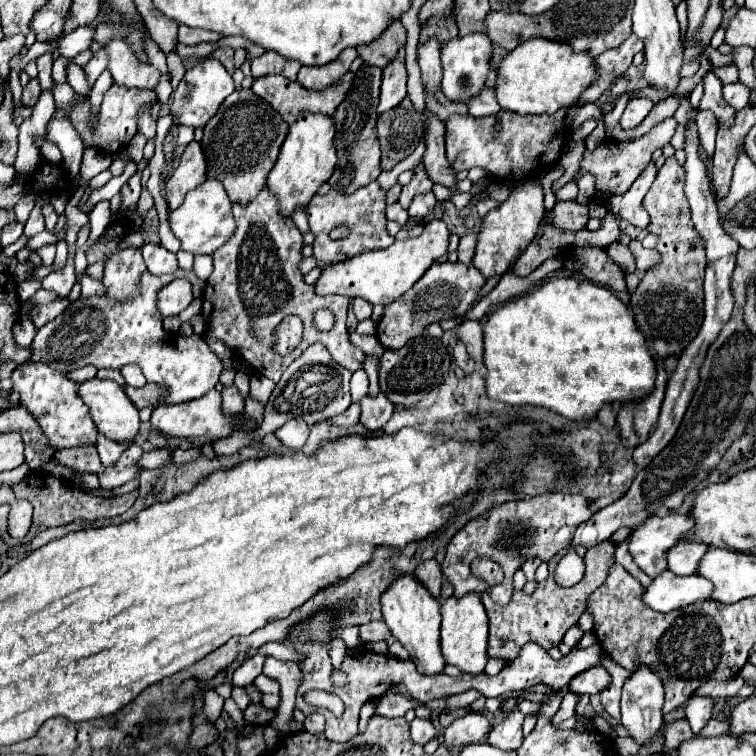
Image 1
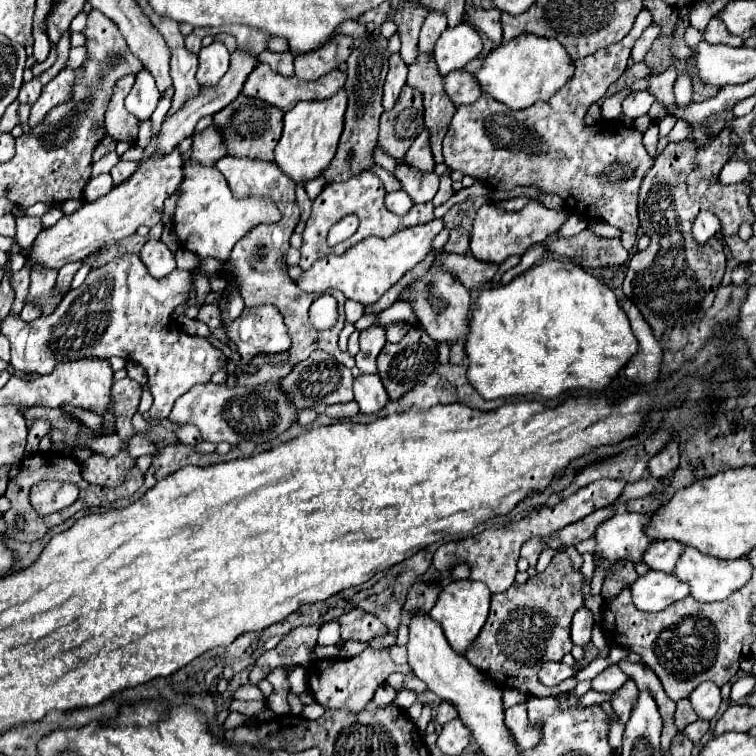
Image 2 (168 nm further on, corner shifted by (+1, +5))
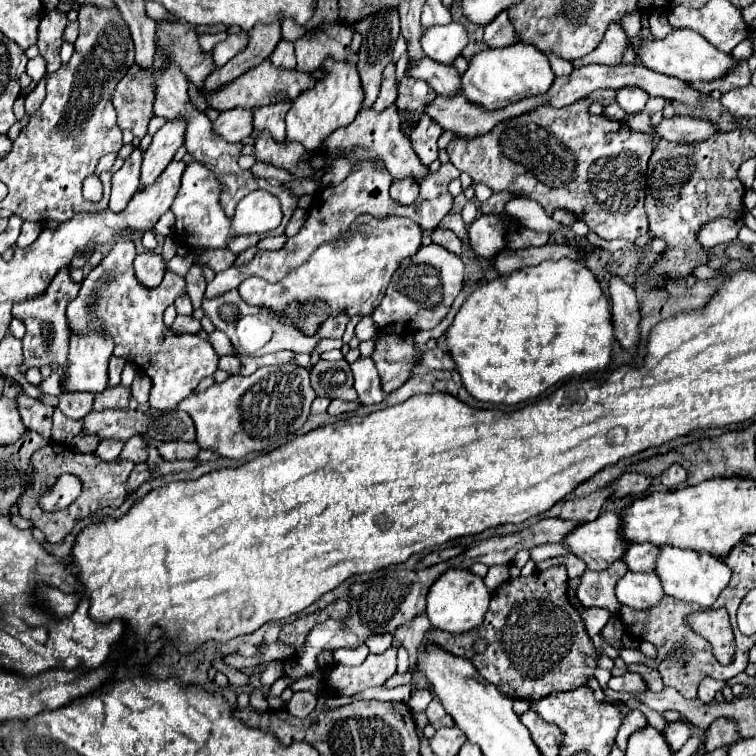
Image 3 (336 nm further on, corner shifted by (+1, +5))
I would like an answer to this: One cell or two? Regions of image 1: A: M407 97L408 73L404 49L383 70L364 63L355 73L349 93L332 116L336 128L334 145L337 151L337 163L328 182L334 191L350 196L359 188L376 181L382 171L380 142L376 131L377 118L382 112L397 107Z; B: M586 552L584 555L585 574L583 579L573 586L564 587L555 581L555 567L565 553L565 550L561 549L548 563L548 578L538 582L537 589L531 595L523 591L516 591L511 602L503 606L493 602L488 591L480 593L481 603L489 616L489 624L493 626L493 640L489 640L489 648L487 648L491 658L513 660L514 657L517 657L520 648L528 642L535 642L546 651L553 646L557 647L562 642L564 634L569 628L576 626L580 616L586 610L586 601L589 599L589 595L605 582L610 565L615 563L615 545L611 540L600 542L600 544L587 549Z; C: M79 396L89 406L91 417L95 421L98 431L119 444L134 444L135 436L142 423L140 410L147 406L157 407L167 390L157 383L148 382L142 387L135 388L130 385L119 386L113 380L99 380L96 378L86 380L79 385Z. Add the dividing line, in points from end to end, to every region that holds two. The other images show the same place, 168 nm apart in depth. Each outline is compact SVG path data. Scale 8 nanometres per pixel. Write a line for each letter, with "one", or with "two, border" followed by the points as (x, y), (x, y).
A: two, border (382, 70), (376, 106), (378, 114)
B: one
C: two, border (124, 387), (124, 393), (139, 410)

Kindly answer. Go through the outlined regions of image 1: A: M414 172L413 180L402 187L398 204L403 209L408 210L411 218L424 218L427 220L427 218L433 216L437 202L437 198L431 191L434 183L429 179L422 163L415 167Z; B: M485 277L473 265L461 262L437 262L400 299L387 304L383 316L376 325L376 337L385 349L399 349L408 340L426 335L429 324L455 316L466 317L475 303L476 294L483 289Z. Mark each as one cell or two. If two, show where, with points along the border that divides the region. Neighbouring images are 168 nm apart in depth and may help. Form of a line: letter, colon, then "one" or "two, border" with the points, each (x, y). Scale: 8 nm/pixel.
A: two, border (431, 192), (426, 191), (418, 195), (408, 205), (408, 209)
B: one

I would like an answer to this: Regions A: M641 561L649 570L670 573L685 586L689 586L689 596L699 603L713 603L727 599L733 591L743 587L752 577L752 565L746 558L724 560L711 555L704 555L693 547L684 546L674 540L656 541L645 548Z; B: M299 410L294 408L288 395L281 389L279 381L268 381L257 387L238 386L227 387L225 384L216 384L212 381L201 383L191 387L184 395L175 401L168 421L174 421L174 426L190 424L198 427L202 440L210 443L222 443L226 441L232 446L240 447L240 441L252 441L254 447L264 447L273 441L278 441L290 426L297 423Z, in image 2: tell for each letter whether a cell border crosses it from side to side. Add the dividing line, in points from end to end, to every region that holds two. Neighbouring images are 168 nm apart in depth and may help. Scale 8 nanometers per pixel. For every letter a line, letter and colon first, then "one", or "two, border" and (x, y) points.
A: two, border (685, 546), (676, 559), (671, 571), (672, 573)
B: one

